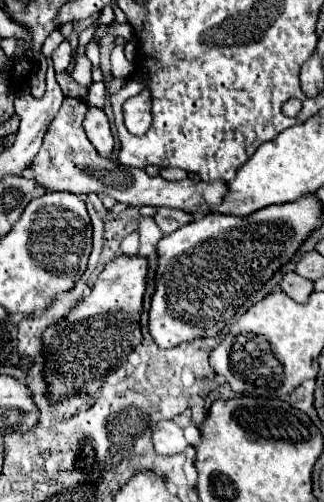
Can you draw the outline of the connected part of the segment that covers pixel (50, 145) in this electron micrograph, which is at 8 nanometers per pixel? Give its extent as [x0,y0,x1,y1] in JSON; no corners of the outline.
[31,97,227,213]

